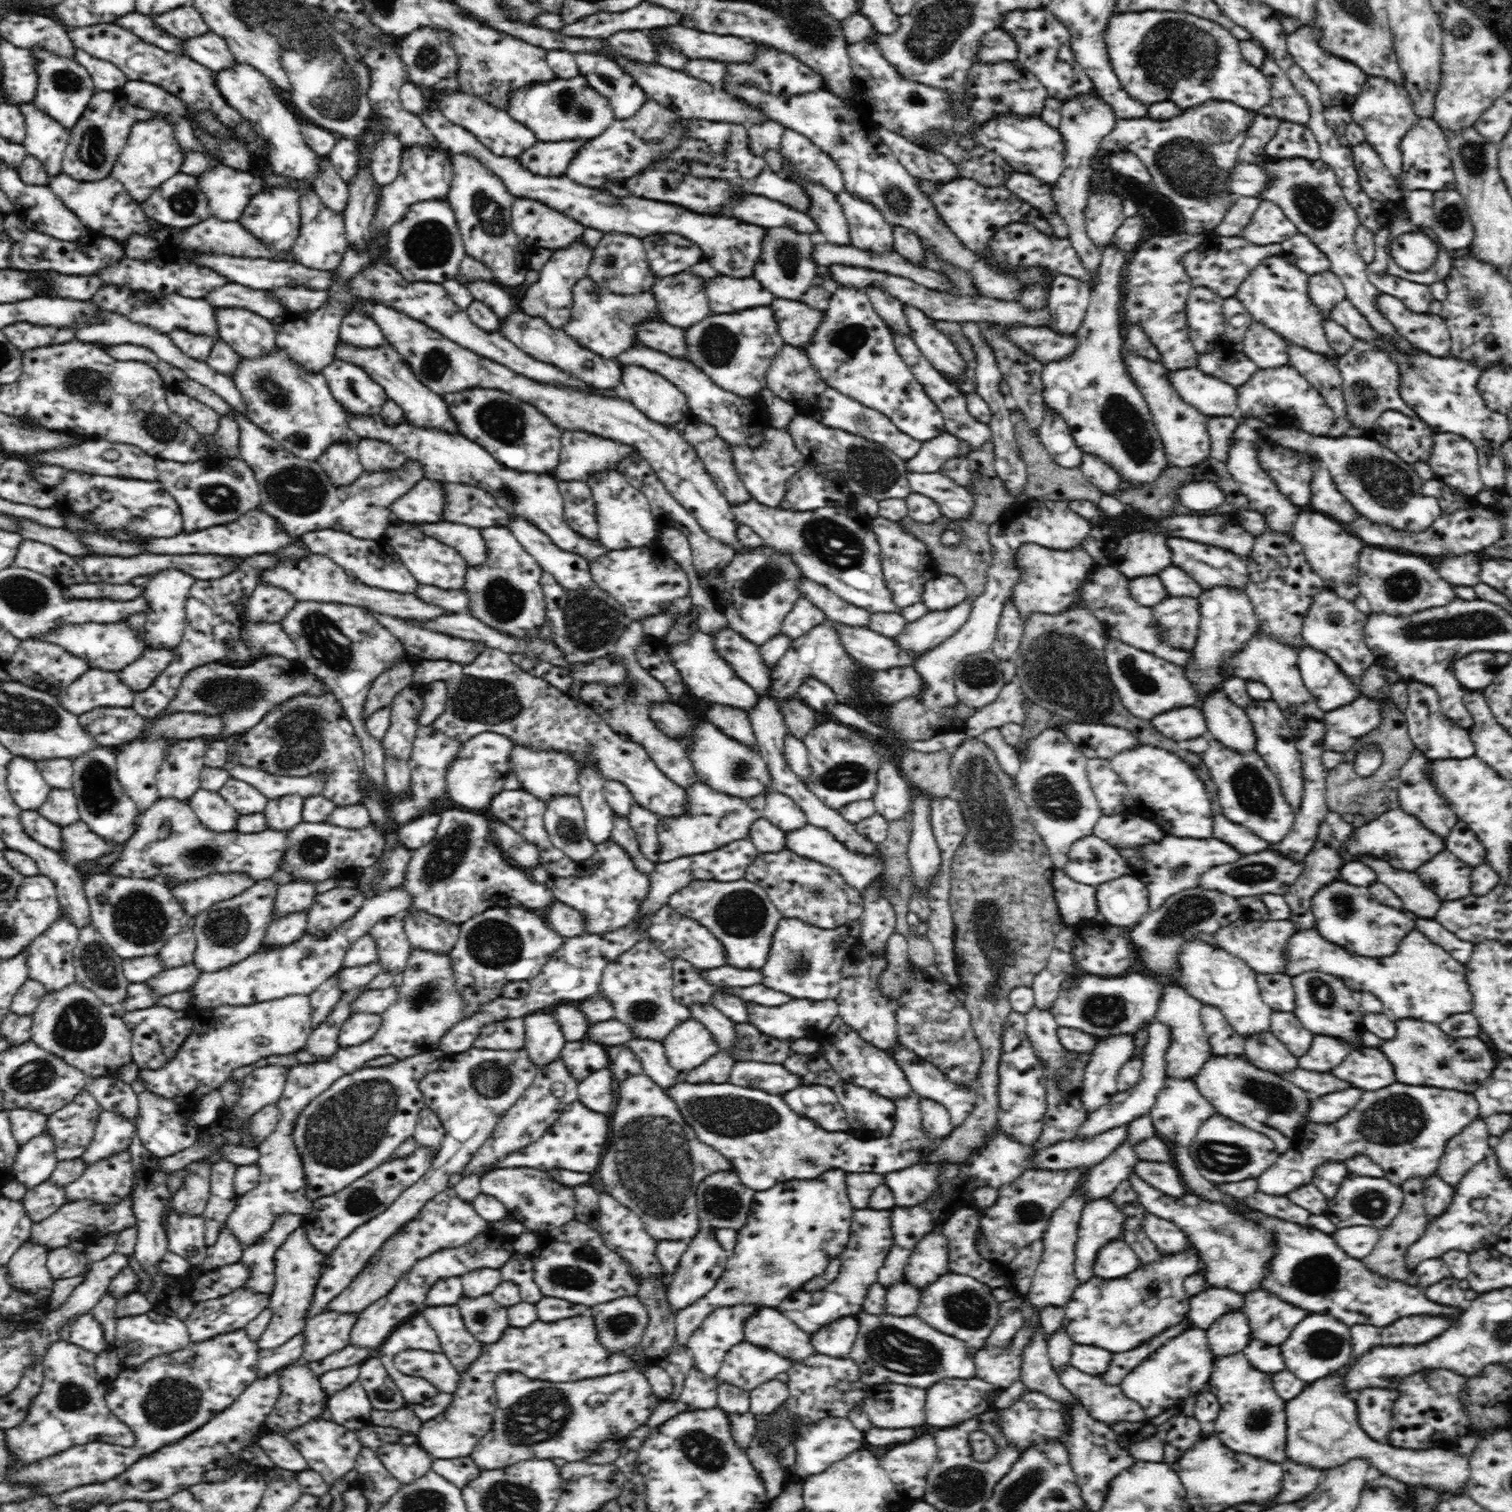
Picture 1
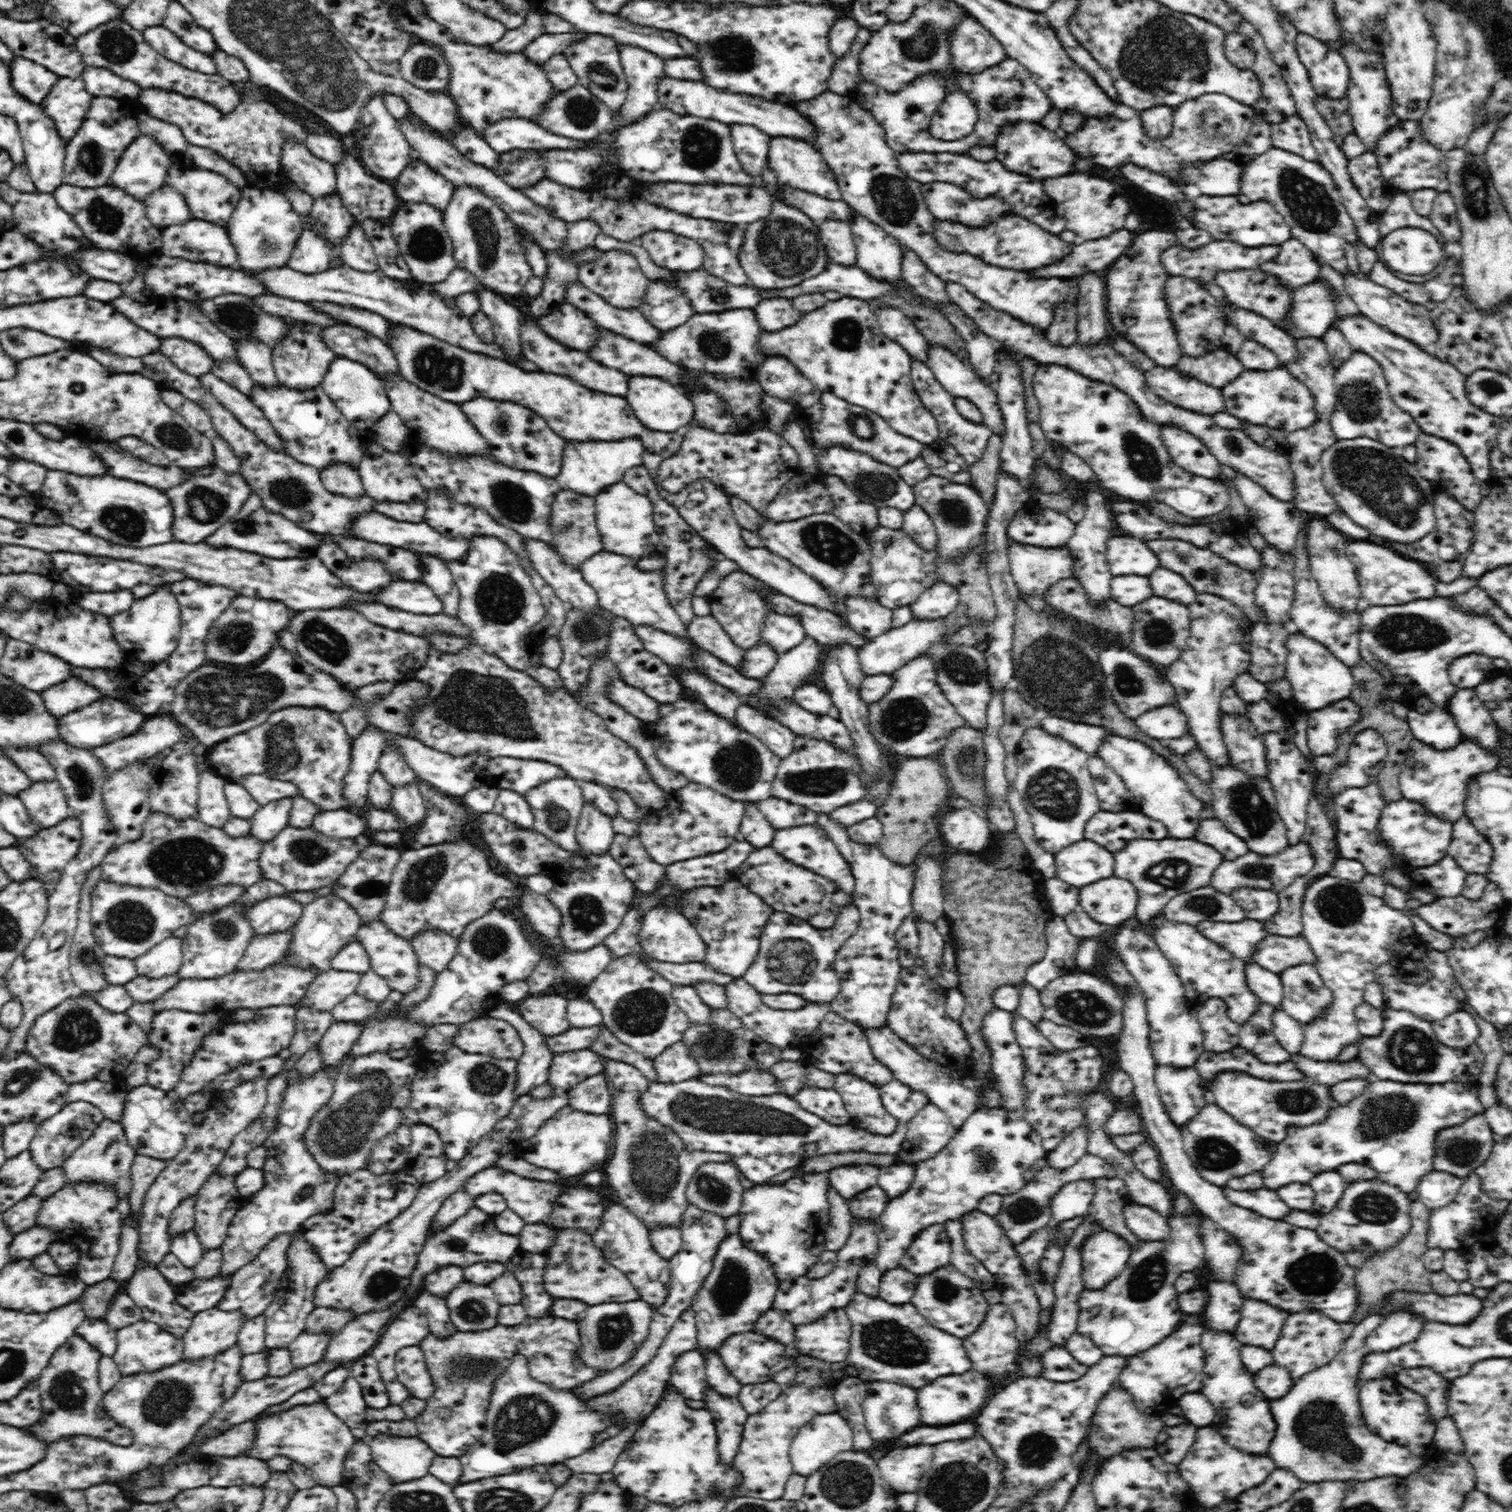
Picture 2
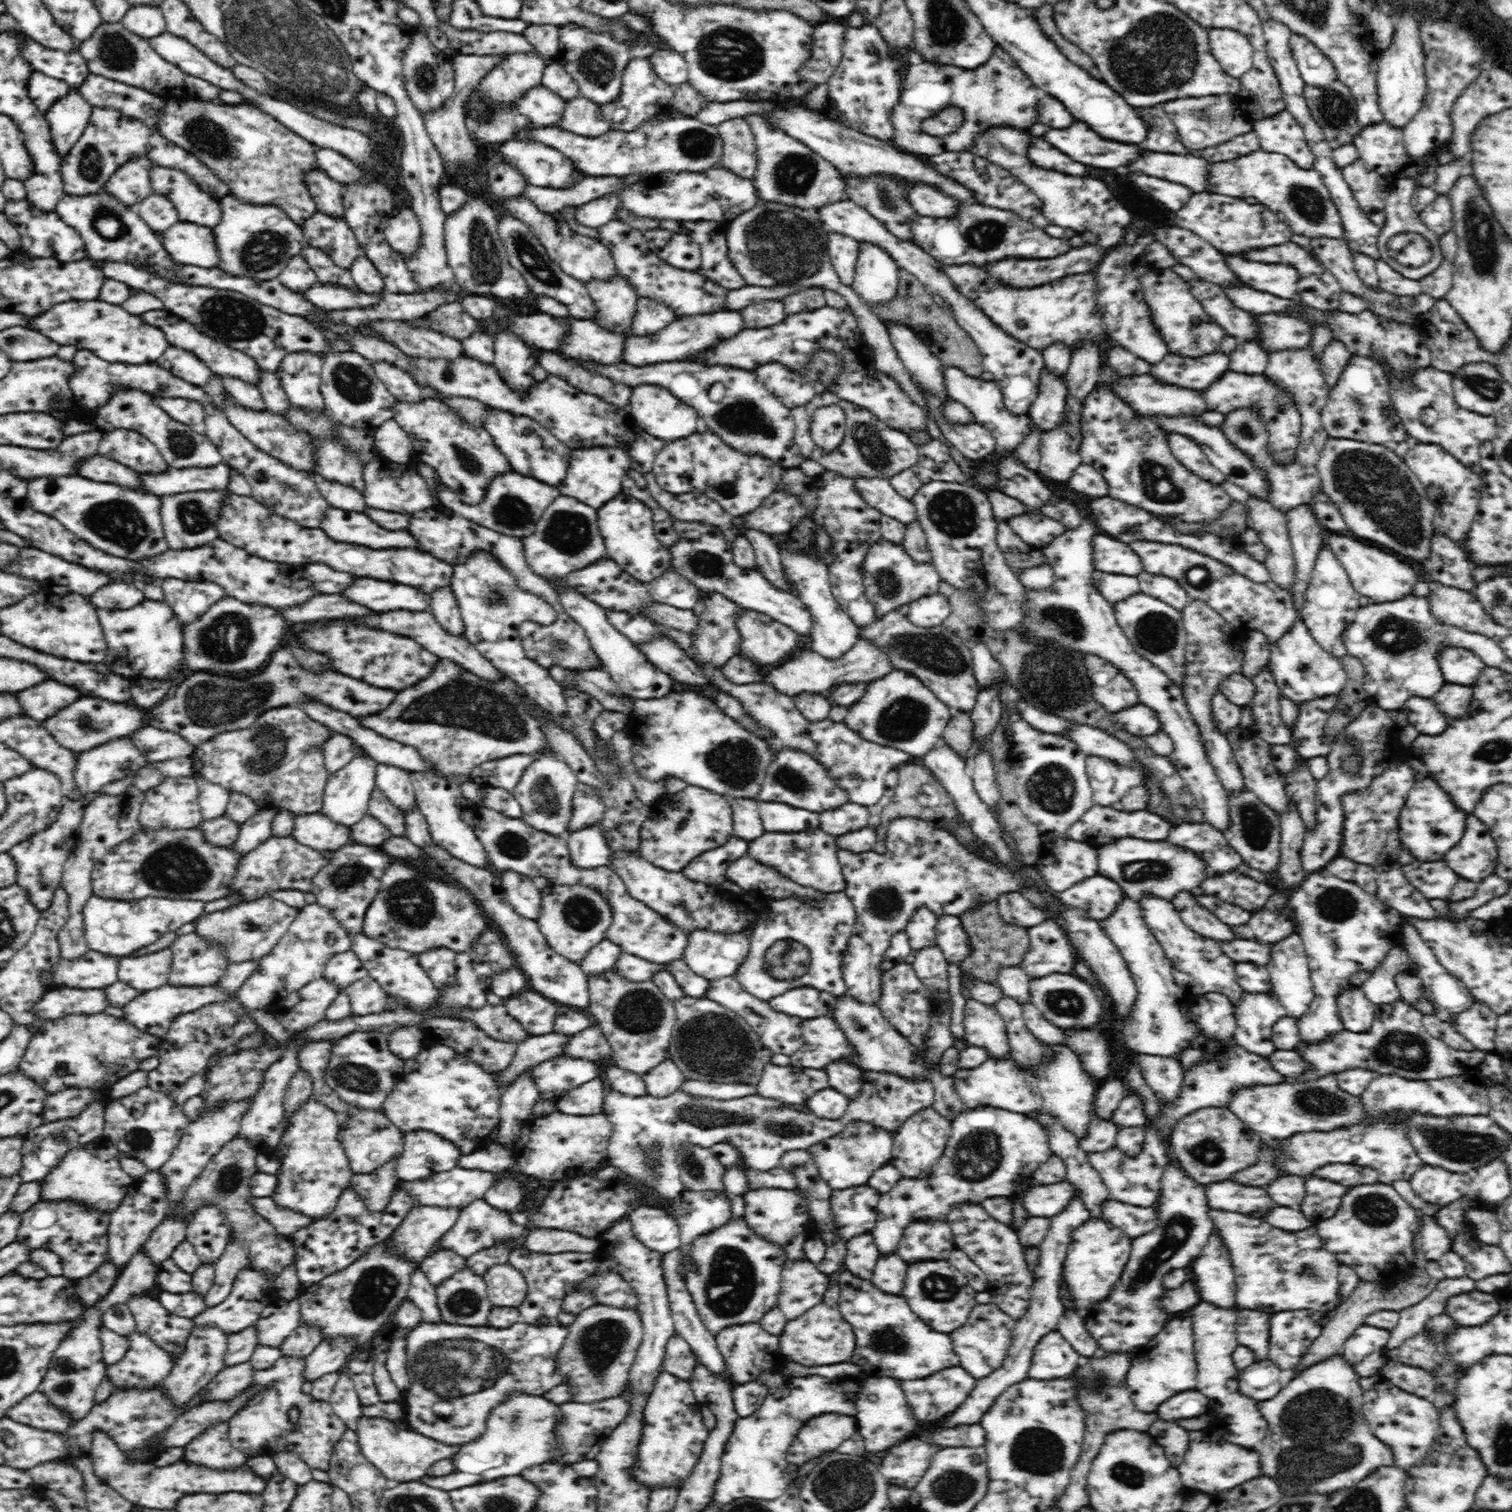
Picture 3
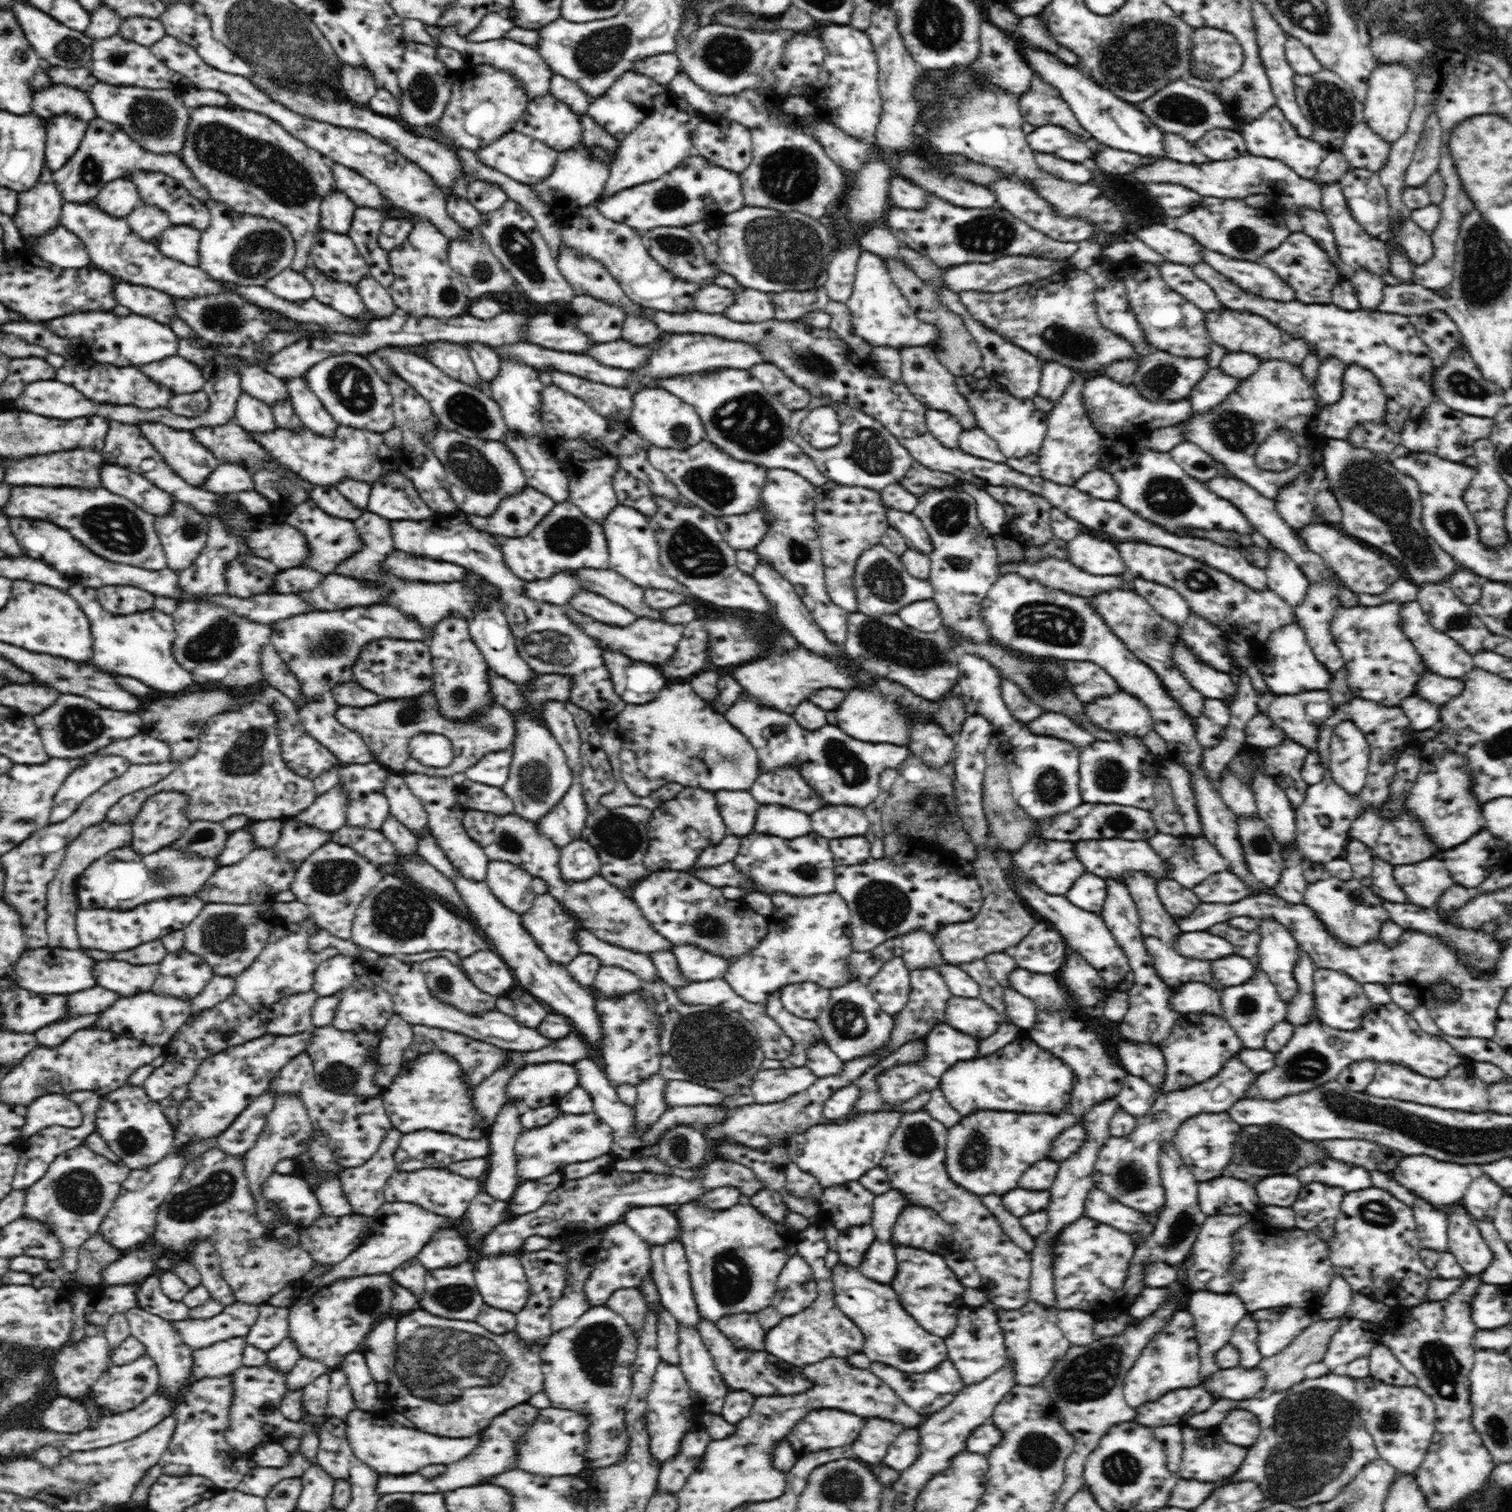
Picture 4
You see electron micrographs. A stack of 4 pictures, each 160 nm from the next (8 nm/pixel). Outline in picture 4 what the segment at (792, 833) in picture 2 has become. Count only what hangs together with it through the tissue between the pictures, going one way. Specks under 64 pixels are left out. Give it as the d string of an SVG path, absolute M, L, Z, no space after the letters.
M750 834L742 838L738 856L732 860L740 872L755 884L758 892L785 892L792 896L825 895L835 891L835 862L828 840L819 834L798 836L796 840L782 840L779 836Z

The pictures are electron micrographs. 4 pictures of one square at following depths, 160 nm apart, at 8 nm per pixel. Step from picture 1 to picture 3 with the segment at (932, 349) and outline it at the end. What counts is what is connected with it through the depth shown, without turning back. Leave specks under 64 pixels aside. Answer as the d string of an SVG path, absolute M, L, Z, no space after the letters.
M955 366L944 368L944 385L951 400L962 403L974 417L975 423L987 428L995 439L996 445L1004 452L1013 453L1032 432L1033 419L1029 413L1014 415L1004 406L1003 394L996 381L986 381L971 377Z

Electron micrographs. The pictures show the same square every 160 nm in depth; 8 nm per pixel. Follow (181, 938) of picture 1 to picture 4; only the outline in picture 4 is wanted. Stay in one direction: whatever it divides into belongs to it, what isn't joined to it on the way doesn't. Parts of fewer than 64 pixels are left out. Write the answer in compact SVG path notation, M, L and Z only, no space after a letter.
M119 960L96 961L93 966L95 983L120 997L142 994L151 990L159 975L159 964L134 965Z

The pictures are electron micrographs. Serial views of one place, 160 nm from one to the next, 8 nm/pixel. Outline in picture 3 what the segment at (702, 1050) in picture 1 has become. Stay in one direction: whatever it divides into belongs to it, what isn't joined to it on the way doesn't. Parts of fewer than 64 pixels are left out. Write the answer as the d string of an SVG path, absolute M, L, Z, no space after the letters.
M670 1057L643 1074L645 1091L654 1098L670 1096L686 1079Z

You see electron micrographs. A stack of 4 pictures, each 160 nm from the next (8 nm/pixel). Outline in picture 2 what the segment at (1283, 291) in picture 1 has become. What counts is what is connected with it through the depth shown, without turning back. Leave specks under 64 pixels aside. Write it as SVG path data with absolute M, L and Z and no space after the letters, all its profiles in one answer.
M1234 269L1230 272L1223 270L1214 275L1213 282L1224 291L1226 299L1231 304L1238 308L1256 312L1285 332L1285 322L1288 318L1288 312L1290 312L1293 291L1291 288L1281 286L1275 276L1268 276L1259 269Z

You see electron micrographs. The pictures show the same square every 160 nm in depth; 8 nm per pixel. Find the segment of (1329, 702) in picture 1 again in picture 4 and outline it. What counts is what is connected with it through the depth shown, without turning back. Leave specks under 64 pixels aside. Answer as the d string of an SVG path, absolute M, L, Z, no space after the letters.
M1297 622L1274 630L1267 638L1265 642L1256 644L1255 660L1260 664L1259 672L1271 692L1277 695L1289 695L1330 688L1332 675L1326 671L1326 666L1316 659L1306 641L1304 629Z

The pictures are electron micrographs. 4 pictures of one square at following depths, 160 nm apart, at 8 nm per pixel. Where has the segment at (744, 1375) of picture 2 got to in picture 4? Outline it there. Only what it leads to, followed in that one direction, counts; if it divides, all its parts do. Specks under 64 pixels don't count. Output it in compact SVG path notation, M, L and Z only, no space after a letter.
M736 1313L722 1316L716 1322L716 1327L726 1335L734 1347L752 1351L764 1351L764 1337L767 1331L762 1328L754 1313Z

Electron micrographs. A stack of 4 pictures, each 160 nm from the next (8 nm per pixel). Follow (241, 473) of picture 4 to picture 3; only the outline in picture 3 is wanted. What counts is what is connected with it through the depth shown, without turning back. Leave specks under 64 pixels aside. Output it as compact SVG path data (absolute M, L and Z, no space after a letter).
M217 464L208 468L168 468L162 474L140 474L144 486L158 496L175 495L198 490L226 490L229 488L230 467Z

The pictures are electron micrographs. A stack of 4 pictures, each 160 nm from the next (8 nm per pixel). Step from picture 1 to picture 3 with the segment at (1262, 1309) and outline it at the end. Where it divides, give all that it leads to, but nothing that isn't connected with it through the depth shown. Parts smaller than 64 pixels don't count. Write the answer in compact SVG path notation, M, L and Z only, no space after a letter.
M1240 1310L1236 1322L1237 1341L1256 1353L1256 1359L1263 1361L1269 1353L1270 1314Z

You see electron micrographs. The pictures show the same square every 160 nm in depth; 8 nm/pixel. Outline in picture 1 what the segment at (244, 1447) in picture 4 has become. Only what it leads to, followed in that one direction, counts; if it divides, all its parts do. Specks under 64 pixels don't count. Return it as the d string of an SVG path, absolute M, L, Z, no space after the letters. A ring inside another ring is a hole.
M322 1312L306 1321L301 1332L304 1348L301 1360L314 1362L330 1356L349 1345L350 1331L360 1312ZM316 1417L282 1435L293 1442L294 1448L306 1459L308 1469L320 1473L329 1486L355 1468L356 1457L363 1447L354 1431L334 1421L326 1420L324 1417Z

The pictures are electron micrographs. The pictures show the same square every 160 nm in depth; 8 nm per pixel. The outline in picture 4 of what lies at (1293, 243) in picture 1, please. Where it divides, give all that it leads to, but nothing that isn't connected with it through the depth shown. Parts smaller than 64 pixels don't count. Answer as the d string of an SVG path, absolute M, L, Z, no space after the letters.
M1207 249L1202 250L1201 255L1204 263L1208 263L1214 270L1250 294L1278 302L1290 302L1295 299L1294 289L1287 281L1262 262L1236 260Z

